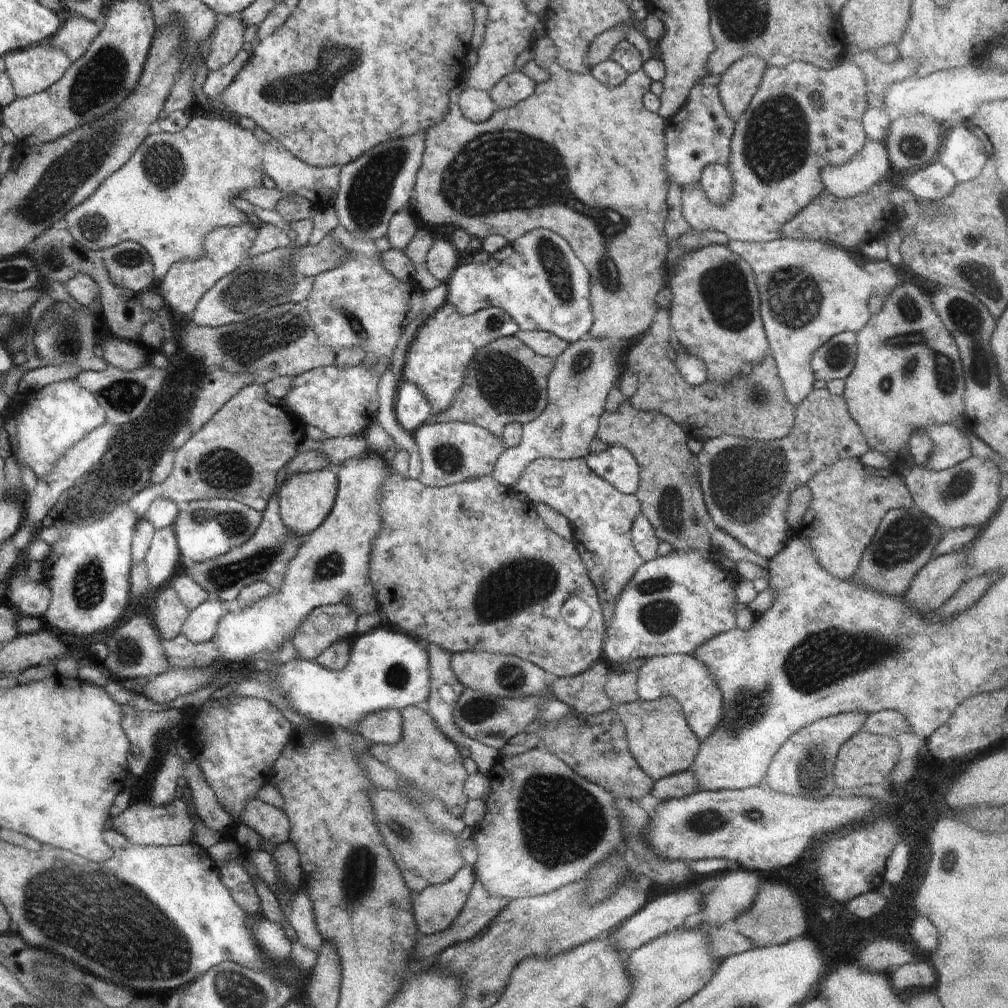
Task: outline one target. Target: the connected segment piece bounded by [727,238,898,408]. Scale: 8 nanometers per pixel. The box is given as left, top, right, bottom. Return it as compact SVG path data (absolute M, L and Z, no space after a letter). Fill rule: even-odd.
M788 238L761 241L758 243L730 240L727 247L731 250L731 252L734 252L734 254L738 254L738 256L740 256L740 258L742 258L744 262L750 266L750 268L752 268L752 272L754 272L754 280L756 282L760 302L759 312L764 326L764 331L766 332L766 337L768 338L768 343L770 344L770 349L772 350L771 356L773 357L776 369L778 370L778 378L780 378L780 382L782 382L784 396L786 396L786 400L788 400L788 402L790 402L790 404L792 404L795 408L800 406L800 404L804 402L804 398L806 398L806 396L814 390L814 372L812 372L812 368L810 368L810 358L812 358L812 354L814 354L820 346L826 344L826 342L831 340L834 336L848 331L857 333L864 328L864 326L866 326L866 322L870 320L871 316L868 300L870 296L878 296L878 298L884 300L892 291L892 288L895 288L898 285L895 268L892 267L886 260L879 260L878 262L858 262L858 260L853 260L855 255L854 252L844 250L844 248L840 248L840 246L836 246L836 244L833 244L832 242L802 241Z

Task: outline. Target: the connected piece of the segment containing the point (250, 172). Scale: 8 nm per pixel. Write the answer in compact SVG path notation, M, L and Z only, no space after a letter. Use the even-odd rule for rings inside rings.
M218 113L214 118L199 115L188 119L188 124L176 133L163 131L149 135L127 164L108 176L88 200L66 214L67 230L78 244L92 251L101 252L128 241L140 244L152 262L157 285L178 260L196 260L204 254L204 236L208 236L208 232L250 224L248 216L232 204L232 198L241 198L239 194L242 190L263 187L262 175L268 175L276 183L277 190L291 192L293 199L306 198L316 209L322 210L333 205L332 196L338 191L342 167L309 166L295 158L274 138L262 144L253 130L241 128L227 114Z

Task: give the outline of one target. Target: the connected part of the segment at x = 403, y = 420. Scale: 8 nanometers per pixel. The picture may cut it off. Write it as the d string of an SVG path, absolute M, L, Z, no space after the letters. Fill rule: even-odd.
M404 381L400 383L393 401L393 410L399 425L410 434L426 423L433 414L423 394L414 384Z

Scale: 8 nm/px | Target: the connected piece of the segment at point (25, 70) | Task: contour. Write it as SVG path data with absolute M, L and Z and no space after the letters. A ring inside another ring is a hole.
M50 44L32 45L2 57L17 98L48 90L72 66L68 54Z

